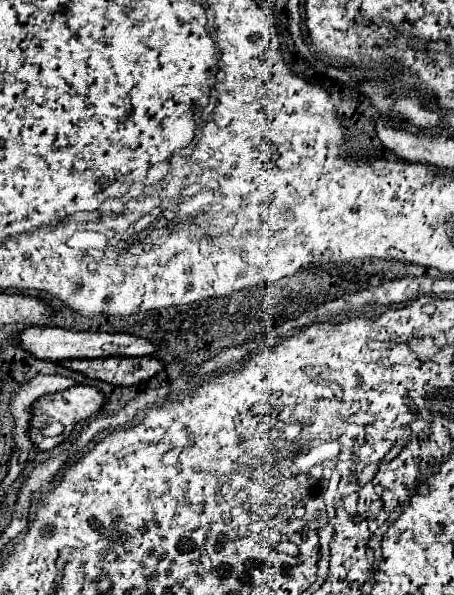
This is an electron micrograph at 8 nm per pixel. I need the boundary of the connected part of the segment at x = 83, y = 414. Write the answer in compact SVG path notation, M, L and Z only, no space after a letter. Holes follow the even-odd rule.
M72 385L64 391L44 395L38 401L38 413L36 413L38 417L34 417L32 427L30 427L30 439L32 439L34 449L50 451L58 443L62 443L78 421L98 415L104 401L106 397L98 389L88 387L88 385ZM46 419L60 421L64 425L64 431L58 437L42 437L40 433L36 433L34 423L40 425L40 421L46 421Z

